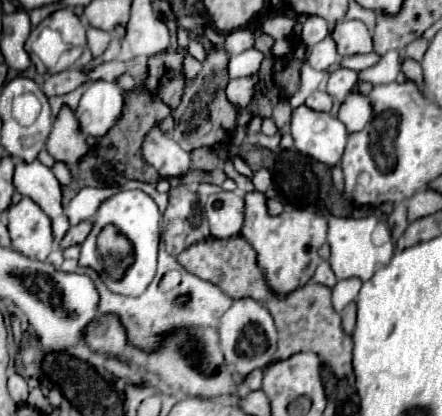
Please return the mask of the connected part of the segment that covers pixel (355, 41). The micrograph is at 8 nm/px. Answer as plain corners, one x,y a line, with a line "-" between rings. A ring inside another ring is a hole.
360,20
338,22
336,28
332,30
332,38
338,44
340,56
354,56
354,54
372,52
372,36

